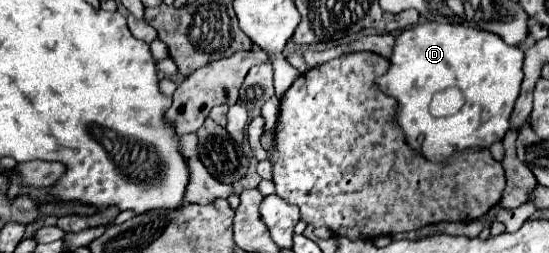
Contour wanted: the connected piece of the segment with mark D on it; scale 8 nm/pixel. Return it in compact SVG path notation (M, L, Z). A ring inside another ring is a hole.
M423 23L405 29L395 39L393 55L389 61L391 67L385 75L381 75L381 79L377 79L377 85L385 95L397 101L395 123L403 127L409 147L421 151L421 155L425 155L429 161L447 163L447 159L455 151L461 153L467 149L489 149L495 141L501 141L509 131L509 115L513 111L523 81L523 51L517 47L509 47L499 35L451 23ZM447 87L461 89L467 101L463 109L459 109L455 115L437 119L429 113L431 89L447 89Z

